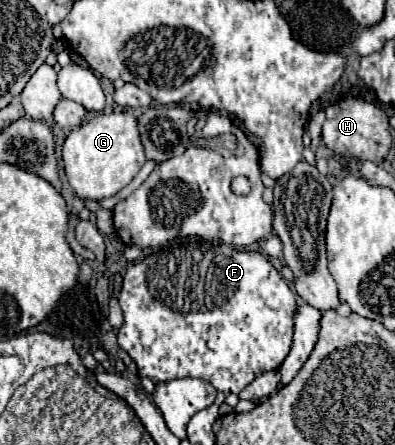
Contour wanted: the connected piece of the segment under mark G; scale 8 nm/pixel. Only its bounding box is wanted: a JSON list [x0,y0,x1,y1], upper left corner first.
[63,112,145,200]

